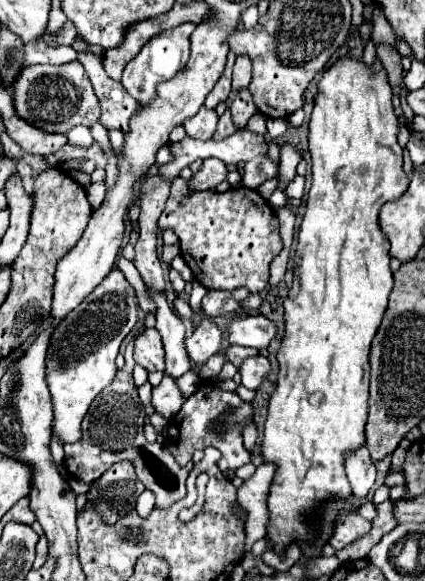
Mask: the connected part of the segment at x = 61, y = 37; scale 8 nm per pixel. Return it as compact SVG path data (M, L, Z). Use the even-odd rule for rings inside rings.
M65 23L65 27L61 29L59 35L45 35L45 41L47 41L47 45L71 46L73 45L73 41L75 41L75 37L77 37L75 27L71 23Z

